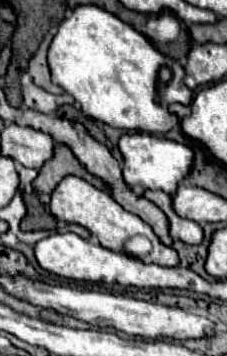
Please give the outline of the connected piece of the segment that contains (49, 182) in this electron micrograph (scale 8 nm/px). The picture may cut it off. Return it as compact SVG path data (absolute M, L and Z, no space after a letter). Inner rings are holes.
M61 142L55 146L55 156L39 170L39 176L35 178L33 188L41 194L51 194L55 190L55 186L61 182L61 178L65 178L69 174L85 178L87 182L91 182L99 190L103 190L103 188L109 190L109 186L101 178L89 174L87 168L75 158L75 154Z

